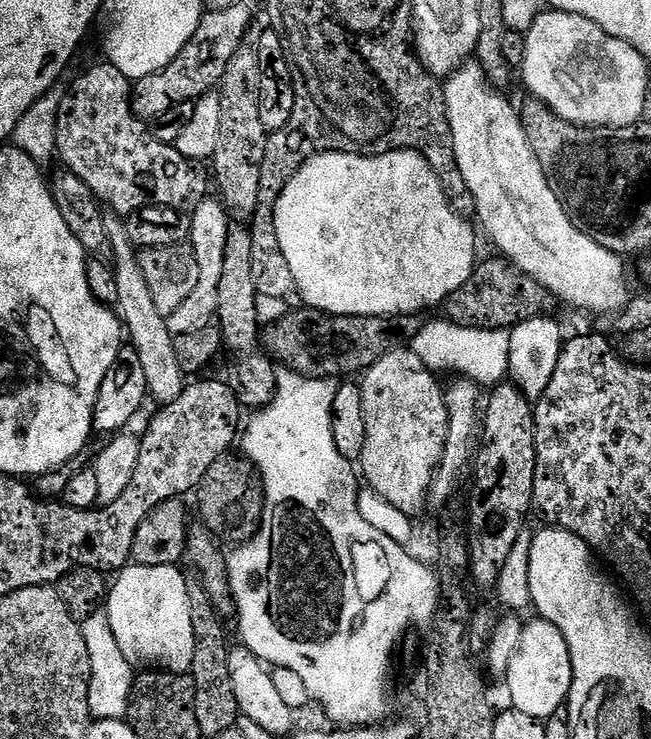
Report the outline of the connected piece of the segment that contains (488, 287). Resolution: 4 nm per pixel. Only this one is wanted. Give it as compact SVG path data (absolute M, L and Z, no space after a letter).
M481 259L473 268L468 281L448 295L442 305L442 311L451 324L467 328L511 330L516 324L526 322L527 319L545 315L544 304L548 304L548 296L544 296L544 292L540 292L540 288L532 284L535 278L523 267L516 267L509 259L499 259Z

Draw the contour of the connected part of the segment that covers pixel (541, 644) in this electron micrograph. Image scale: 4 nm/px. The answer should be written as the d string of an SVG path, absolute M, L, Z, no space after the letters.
M535 619L523 625L520 648L510 658L506 680L524 680L524 709L520 712L544 722L555 717L559 708L561 711L565 707L572 685L572 663L562 630L549 620Z

